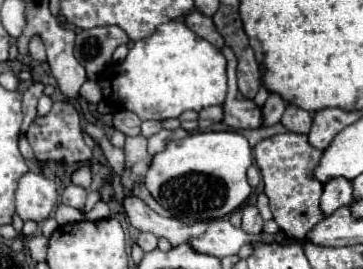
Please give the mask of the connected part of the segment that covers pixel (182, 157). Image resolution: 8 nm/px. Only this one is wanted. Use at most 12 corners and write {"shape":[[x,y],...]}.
{"shape":[[196,132],[154,156],[150,194],[188,222],[250,196],[240,132]]}

